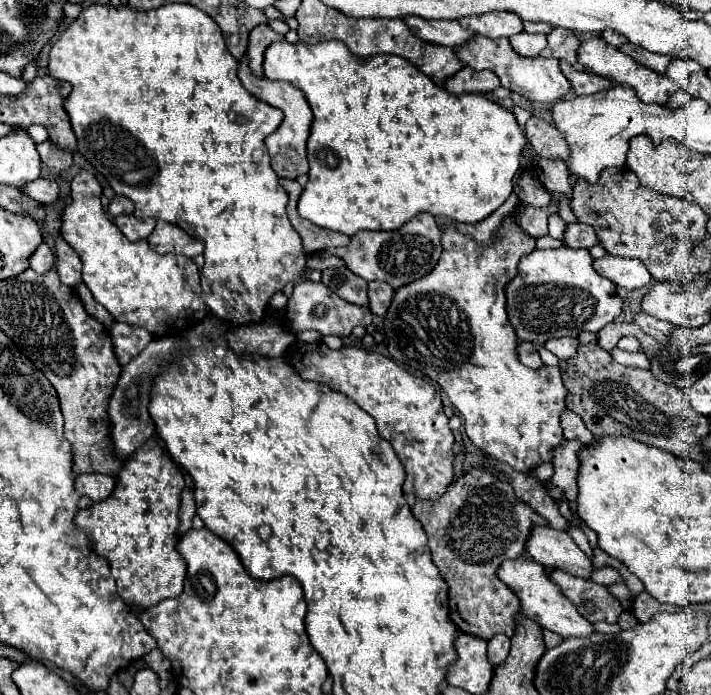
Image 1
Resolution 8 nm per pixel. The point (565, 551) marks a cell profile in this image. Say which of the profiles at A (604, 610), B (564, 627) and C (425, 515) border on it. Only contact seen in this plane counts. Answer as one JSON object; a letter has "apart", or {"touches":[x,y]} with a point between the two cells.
{"A":{"touches":[569,573]},"B":{"touches":[535,560]},"C":{"touches":[529,533]}}

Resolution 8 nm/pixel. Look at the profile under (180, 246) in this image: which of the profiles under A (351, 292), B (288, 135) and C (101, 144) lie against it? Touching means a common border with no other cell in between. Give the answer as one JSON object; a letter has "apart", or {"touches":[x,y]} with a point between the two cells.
{"A":"apart","B":"apart","C":{"touches":[186,231]}}

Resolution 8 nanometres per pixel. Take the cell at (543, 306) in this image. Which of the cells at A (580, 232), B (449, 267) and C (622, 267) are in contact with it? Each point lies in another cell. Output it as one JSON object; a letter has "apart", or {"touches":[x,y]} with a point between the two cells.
{"A":{"touches":[573,247]},"B":{"touches":[505,295]},"C":{"touches":[602,276]}}

